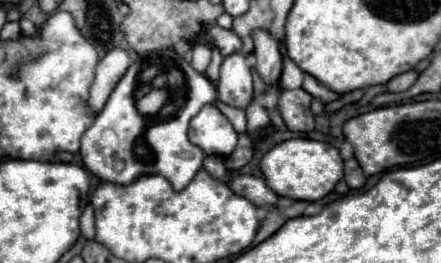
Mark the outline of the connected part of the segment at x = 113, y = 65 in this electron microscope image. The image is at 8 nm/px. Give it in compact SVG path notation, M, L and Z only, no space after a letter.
M120 48L110 50L100 60L94 82L90 86L90 96L88 96L88 106L90 106L92 114L98 114L104 108L110 92L114 90L114 84L118 84L118 80L124 76L124 72L130 64L132 64L130 52L120 50Z

